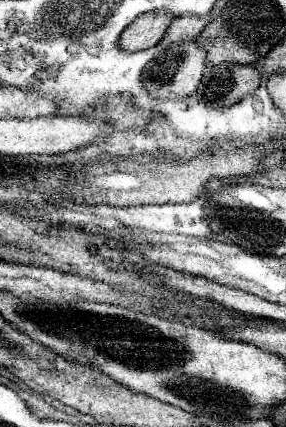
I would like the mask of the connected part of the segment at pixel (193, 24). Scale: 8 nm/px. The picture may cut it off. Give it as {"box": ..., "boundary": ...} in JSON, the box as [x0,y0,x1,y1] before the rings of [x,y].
{"box":[162,17,208,47],"boundary":[[[180,17],[180,19],[174,19],[170,23],[170,27],[168,27],[168,31],[164,33],[162,45],[168,47],[172,43],[196,39],[196,35],[204,29],[204,23],[208,23],[208,19],[200,19],[200,17]]]}

